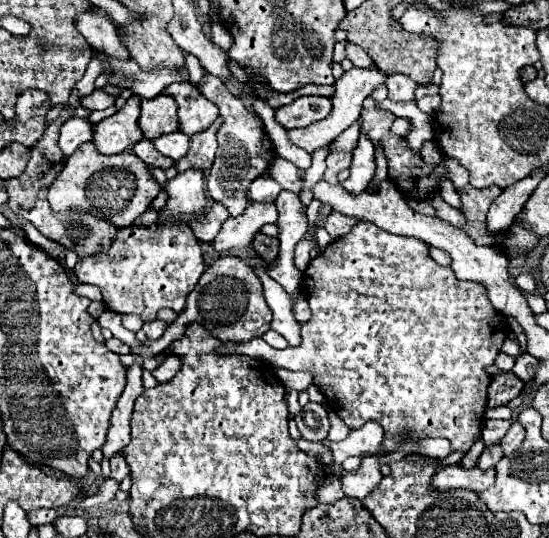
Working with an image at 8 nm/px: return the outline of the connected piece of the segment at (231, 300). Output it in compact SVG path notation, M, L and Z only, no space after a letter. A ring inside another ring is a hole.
M219 257L209 265L209 269L201 275L197 287L189 293L185 311L179 313L177 321L165 331L165 335L157 341L145 339L141 343L141 349L131 347L133 355L139 357L151 357L155 353L161 353L163 349L169 347L175 339L179 339L189 323L201 323L213 337L221 341L251 341L255 337L261 337L263 333L269 331L271 323L271 309L265 303L263 297L263 287L253 269L239 257Z

